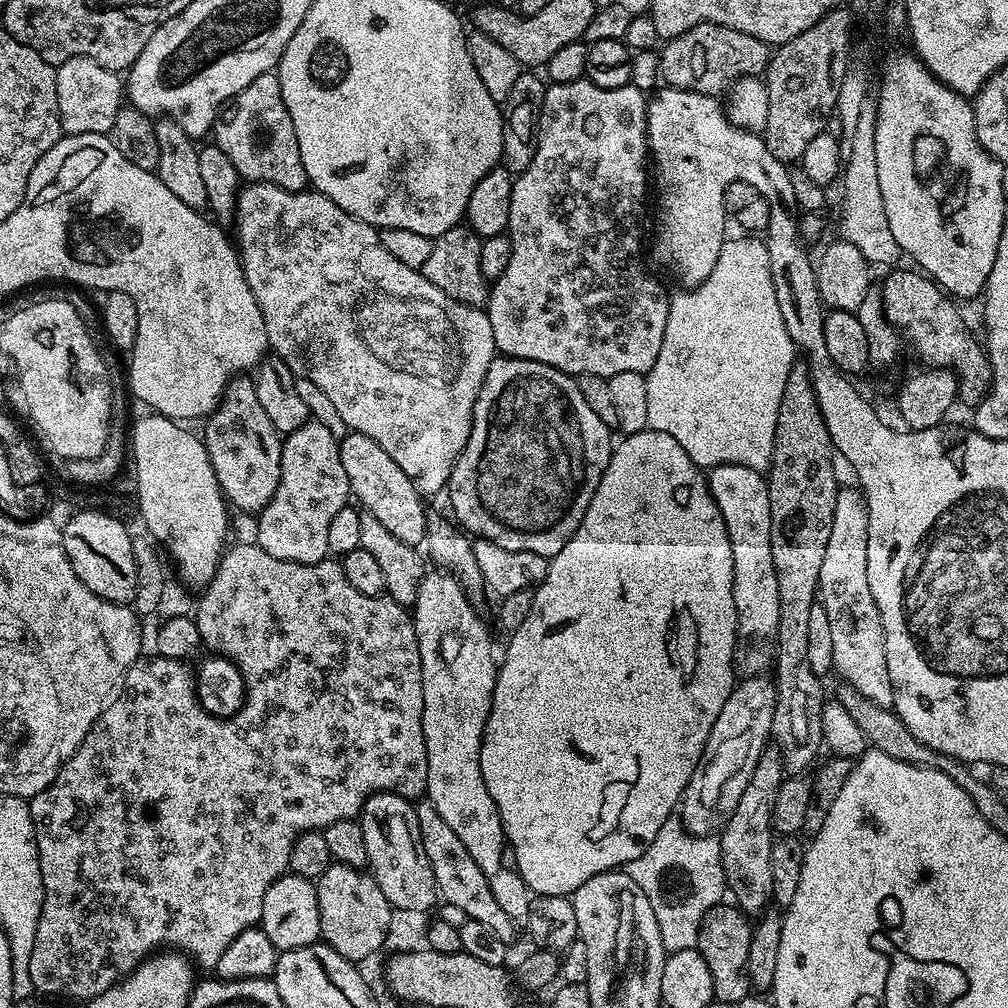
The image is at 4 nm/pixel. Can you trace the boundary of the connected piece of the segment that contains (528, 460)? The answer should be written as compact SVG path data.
M501 355L489 366L484 385L480 387L480 392L476 396L476 405L472 411L472 429L468 435L468 441L448 479L446 497L448 496L449 502L452 503L453 514L451 515L455 523L465 533L494 542L494 546L502 546L502 550L526 550L530 554L542 554L549 558L556 556L558 550L562 550L562 546L566 546L566 542L574 538L586 514L586 506L590 506L590 498L594 498L594 490L598 490L598 482L612 457L614 447L612 435L610 429L602 422L602 418L598 418L598 414L594 414L594 410L586 406L586 402L582 399L582 390L578 390L575 379L568 373L559 372L557 368L551 368L542 362L519 360L513 356Z

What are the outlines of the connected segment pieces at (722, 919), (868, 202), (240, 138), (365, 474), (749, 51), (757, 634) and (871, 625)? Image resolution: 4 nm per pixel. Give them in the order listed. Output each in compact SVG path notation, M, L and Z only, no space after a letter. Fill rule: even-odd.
M732 902L715 904L702 918L695 948L702 958L706 958L706 966L710 966L710 978L714 978L715 1002L742 1002L753 991L748 977L753 927L753 921Z
M868 96L862 102L857 127L852 139L849 158L844 162L842 185L842 224L847 228L845 235L862 252L871 265L892 264L903 257L901 247L891 233L883 205L881 190L878 187L878 166L875 157L875 131L877 129L877 100Z
M275 71L266 74L258 74L258 78L254 78L254 82L250 82L250 86L246 86L246 90L242 90L237 96L225 103L220 109L219 116L216 117L214 125L215 147L222 150L222 154L226 154L226 158L230 158L230 162L234 162L234 170L238 170L241 181L251 182L254 184L273 184L274 186L282 186L282 190L290 190L291 192L303 192L309 187L308 175L302 166L302 154L298 150L298 134L294 130L294 122L290 118L290 110L286 110L286 102L282 102L282 86L280 85L280 77Z
M349 431L339 442L342 466L346 470L351 495L357 500L355 503L363 511L374 514L374 518L394 534L394 538L407 544L423 545L428 534L428 516L424 512L426 502L414 482L406 478L402 466L398 466L398 462L394 462L394 458L374 442L374 438L366 438L366 434L361 432Z
M699 24L686 34L667 41L664 52L659 53L660 75L670 88L681 88L698 94L719 97L744 76L759 77L768 67L769 45L762 43L742 30L730 30L730 26Z
M717 464L707 473L708 489L722 514L722 522L726 522L726 530L730 538L730 550L734 554L734 610L736 611L736 667L741 677L759 676L773 667L776 654L776 635L778 634L778 574L774 574L774 554L770 554L770 498L768 482L761 473L741 464Z
M841 487L836 495L830 542L826 546L826 558L822 558L818 602L826 610L826 618L830 618L830 635L834 641L833 669L837 673L840 671L847 687L858 690L858 694L874 706L892 708L894 690L890 670L886 670L884 627L866 578L868 509L861 493L853 488Z

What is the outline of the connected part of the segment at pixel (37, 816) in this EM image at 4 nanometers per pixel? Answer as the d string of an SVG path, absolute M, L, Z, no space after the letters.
M255 542L236 544L233 548L231 545L220 557L220 564L216 567L214 578L201 592L204 593L201 594L200 600L198 596L198 603L194 608L194 619L198 626L200 643L205 649L209 648L209 653L224 656L227 660L236 663L244 679L244 704L232 716L212 716L200 704L198 684L197 681L196 684L192 681L192 672L187 668L189 666L187 663L171 660L159 654L145 655L132 663L124 679L124 689L120 691L119 698L94 722L94 726L86 734L86 738L82 738L78 750L64 763L64 767L60 769L60 773L56 775L51 786L39 792L37 796L31 797L28 809L32 815L32 825L36 835L38 858L42 870L42 886L44 887L42 914L38 918L38 938L34 938L34 951L30 953L30 982L37 993L45 992L48 996L69 996L70 999L77 1000L77 1002L93 1000L98 994L110 990L119 980L123 980L125 976L130 975L139 964L153 955L161 946L179 950L188 957L189 961L197 969L215 969L218 958L222 958L222 954L226 951L226 946L230 946L230 942L234 942L234 938L238 938L238 934L242 934L242 930L255 928L259 925L266 890L270 890L270 886L274 886L277 878L289 871L288 863L290 862L291 848L301 834L326 829L334 822L356 820L364 808L365 802L376 792L396 792L409 802L419 801L425 795L428 787L428 767L426 766L426 742L422 734L422 698L424 697L422 694L422 662L420 661L418 638L412 625L412 617L405 605L394 602L387 594L382 596L358 594L358 590L354 590L354 586L350 586L350 582L346 582L346 574L342 570L339 559L325 558L313 564L286 562L282 558L274 558L274 554L266 554L266 550L262 550L259 544Z

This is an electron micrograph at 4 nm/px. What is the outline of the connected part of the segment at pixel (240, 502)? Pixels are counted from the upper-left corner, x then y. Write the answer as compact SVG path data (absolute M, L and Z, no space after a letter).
M248 374L233 376L220 398L219 406L207 417L205 424L208 425L202 431L202 439L225 501L240 512L259 514L278 488L282 436L258 402L255 379Z

